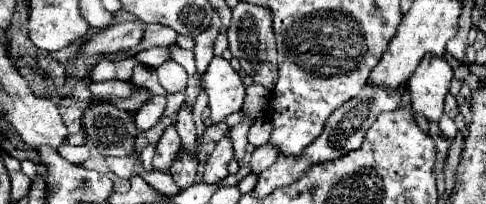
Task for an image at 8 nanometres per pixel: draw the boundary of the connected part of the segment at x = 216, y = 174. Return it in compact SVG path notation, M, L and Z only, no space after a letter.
M222 137L216 143L216 149L212 151L212 155L206 159L204 163L204 173L202 173L202 183L218 183L224 177L228 177L228 161L234 157L234 149L232 149L232 141L230 137Z

